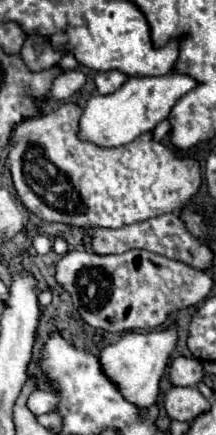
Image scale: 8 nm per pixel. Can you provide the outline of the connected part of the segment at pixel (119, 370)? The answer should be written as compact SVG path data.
M169 326L159 332L127 332L123 334L115 344L109 344L101 350L99 360L105 368L105 374L121 388L123 396L137 404L143 412L149 408L159 394L159 380L165 374L165 368L169 364L169 356L177 344L177 328Z

